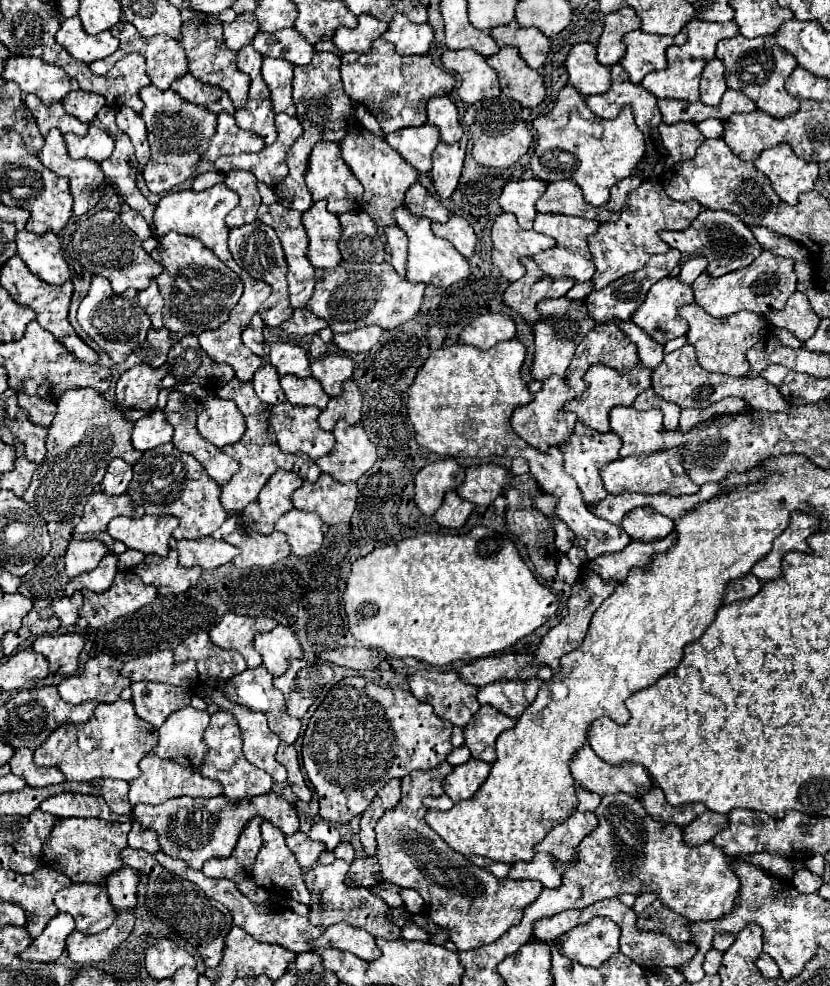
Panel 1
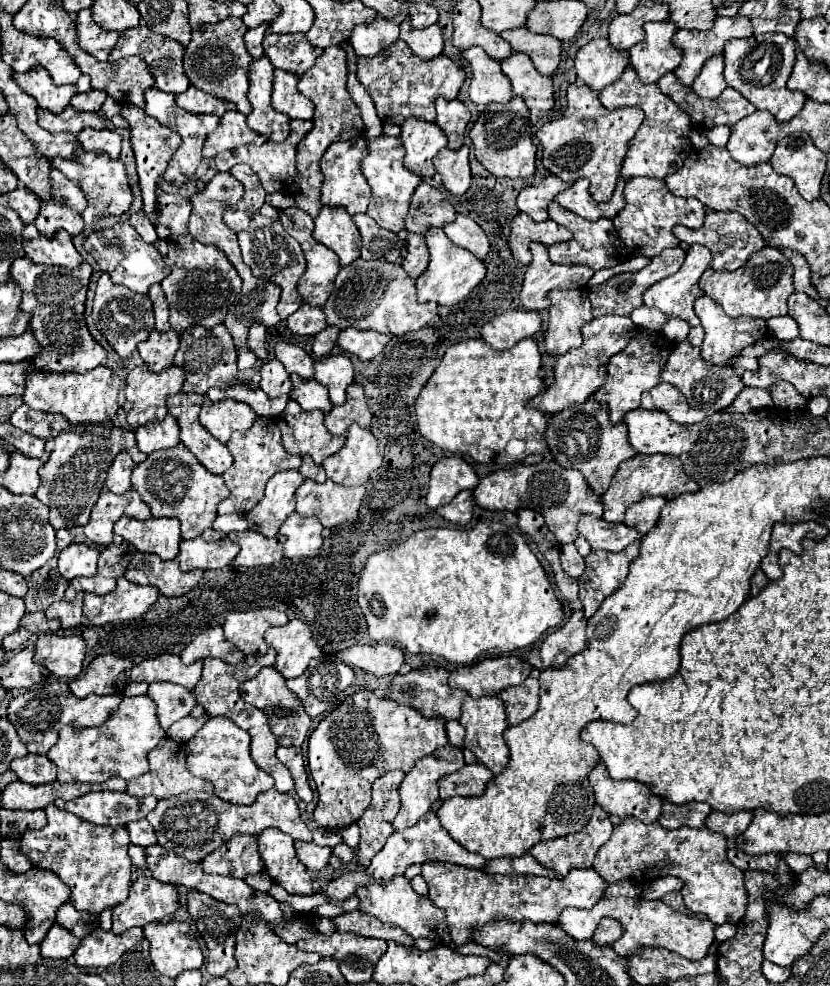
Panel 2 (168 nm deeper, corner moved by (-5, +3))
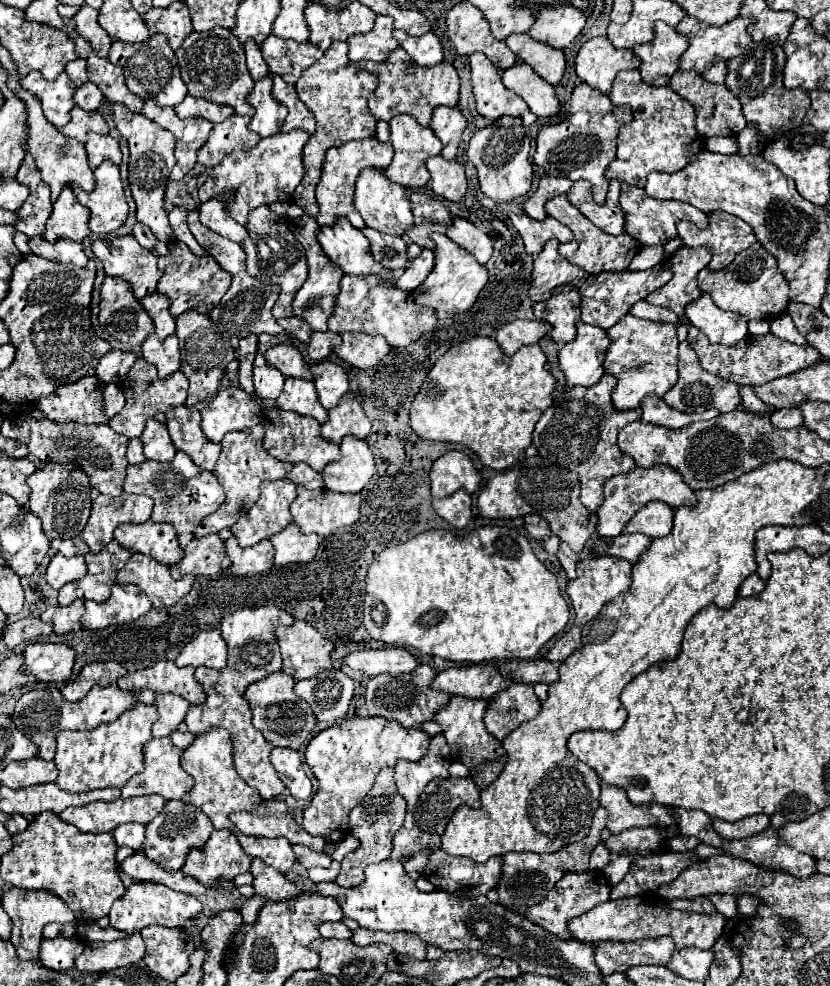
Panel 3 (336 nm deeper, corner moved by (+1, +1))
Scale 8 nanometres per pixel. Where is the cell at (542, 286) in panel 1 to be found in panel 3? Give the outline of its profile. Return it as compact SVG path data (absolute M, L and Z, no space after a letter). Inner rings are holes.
M548 240L544 244L544 250L534 256L532 288L530 288L530 300L532 302L546 300L550 296L552 288L556 288L556 286L580 288L588 278L588 272L584 272L582 268L560 258L558 244L560 242Z

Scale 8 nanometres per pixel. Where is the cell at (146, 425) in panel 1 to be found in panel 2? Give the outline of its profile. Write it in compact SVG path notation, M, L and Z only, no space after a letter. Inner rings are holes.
M170 414L164 420L148 422L142 428L136 428L136 440L138 440L138 448L144 454L152 454L156 450L172 448L180 442L178 422Z

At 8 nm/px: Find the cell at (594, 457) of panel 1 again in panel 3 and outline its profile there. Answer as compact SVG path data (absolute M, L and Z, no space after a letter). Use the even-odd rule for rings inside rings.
M604 374L604 378L590 388L576 388L562 392L548 410L540 416L536 428L534 428L534 440L538 454L550 462L556 462L568 470L574 470L580 480L580 500L588 510L596 510L602 502L602 484L608 480L608 476L616 476L620 472L632 470L636 464L634 460L624 454L618 444L616 436L618 432L632 420L640 418L640 408L628 410L628 412L616 412L610 394L616 386L616 378Z

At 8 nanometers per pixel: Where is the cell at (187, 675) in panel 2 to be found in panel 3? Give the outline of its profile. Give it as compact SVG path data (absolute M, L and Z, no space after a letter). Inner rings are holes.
M162 660L150 668L120 676L118 686L122 690L150 688L154 692L174 692L186 698L190 704L202 704L206 698L202 684L194 678L194 668L192 666L178 668L170 660Z

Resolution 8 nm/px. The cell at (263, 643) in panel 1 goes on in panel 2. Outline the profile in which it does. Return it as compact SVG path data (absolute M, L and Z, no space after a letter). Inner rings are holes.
M290 620L284 626L272 626L266 630L264 638L278 652L276 668L284 678L302 676L308 668L308 662L322 656L322 650L308 624L300 620Z

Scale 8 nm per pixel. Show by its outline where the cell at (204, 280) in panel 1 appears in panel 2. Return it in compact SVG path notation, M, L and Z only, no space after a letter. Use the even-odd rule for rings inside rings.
M190 234L174 236L168 240L166 264L170 266L170 276L166 276L160 286L170 304L170 324L176 332L184 332L188 326L200 324L212 328L220 324L228 312L228 306L234 304L242 288L242 280L234 266L228 262L222 250L216 246L206 246L194 240Z

